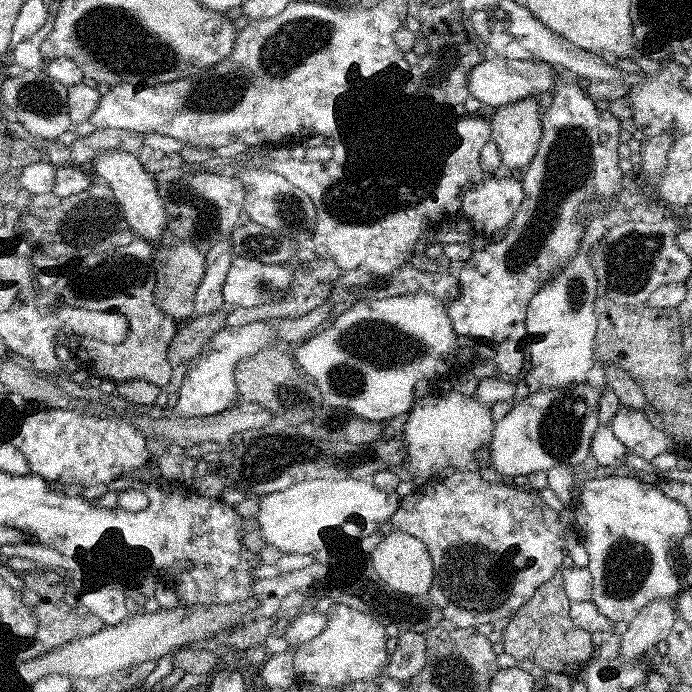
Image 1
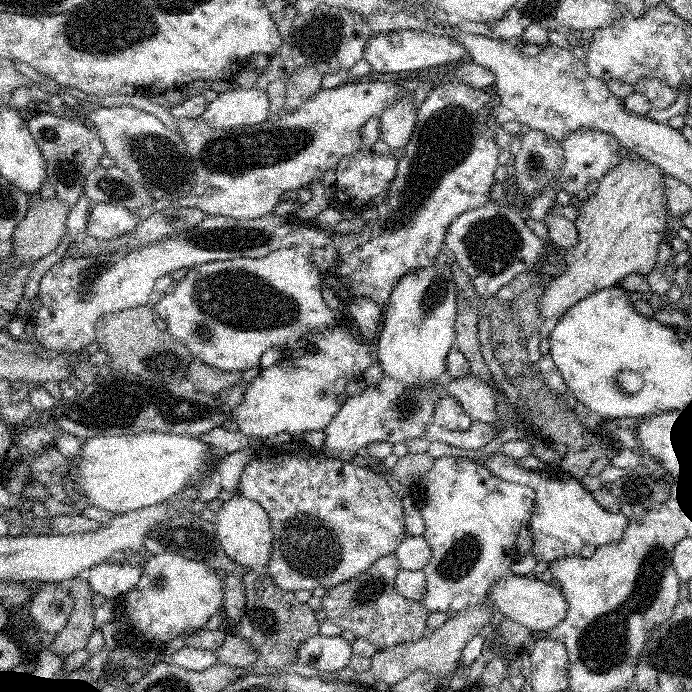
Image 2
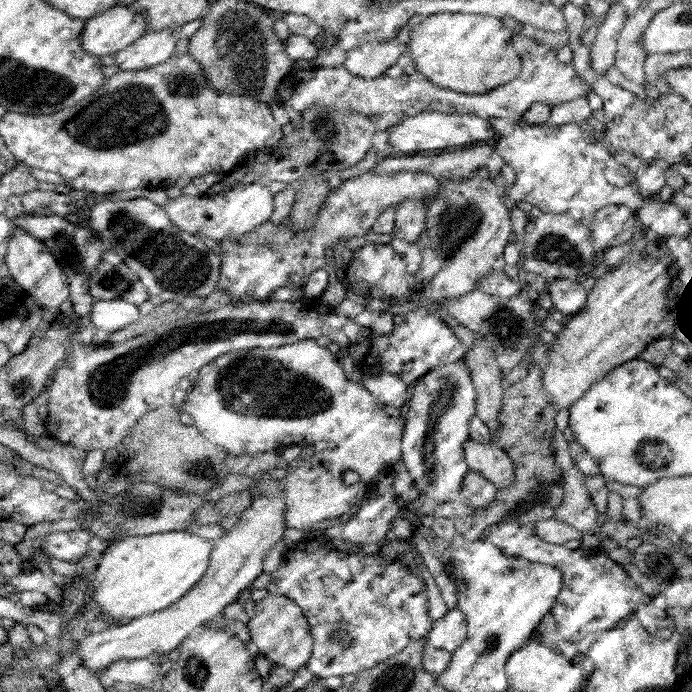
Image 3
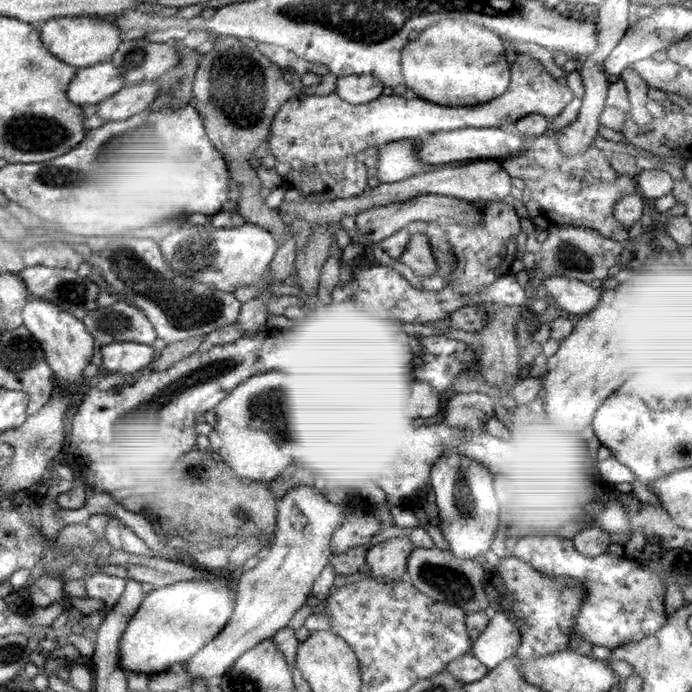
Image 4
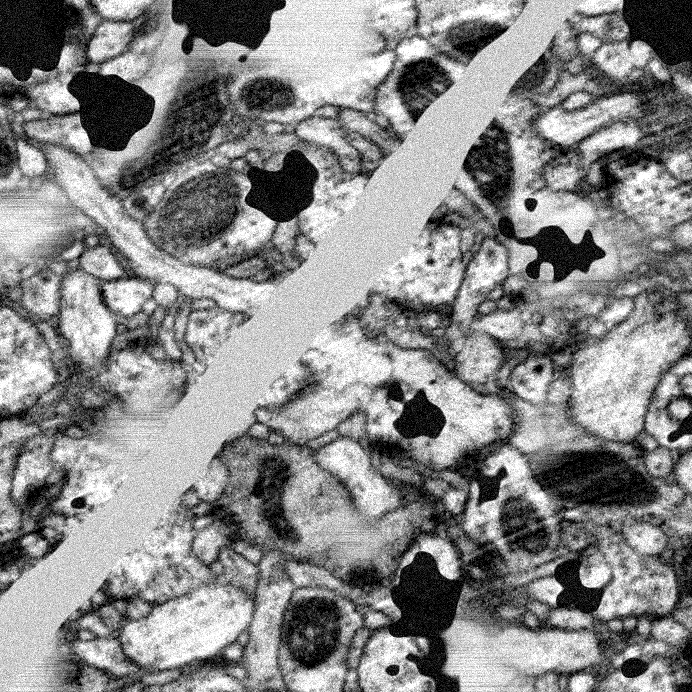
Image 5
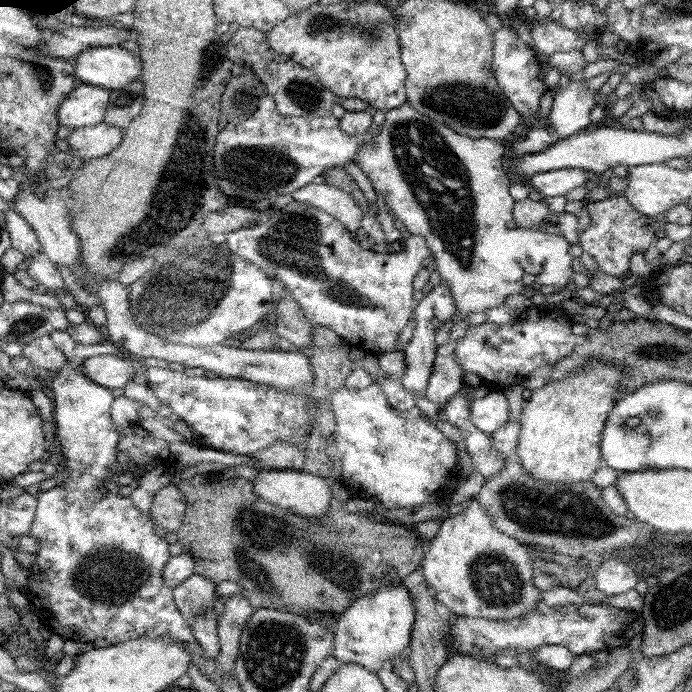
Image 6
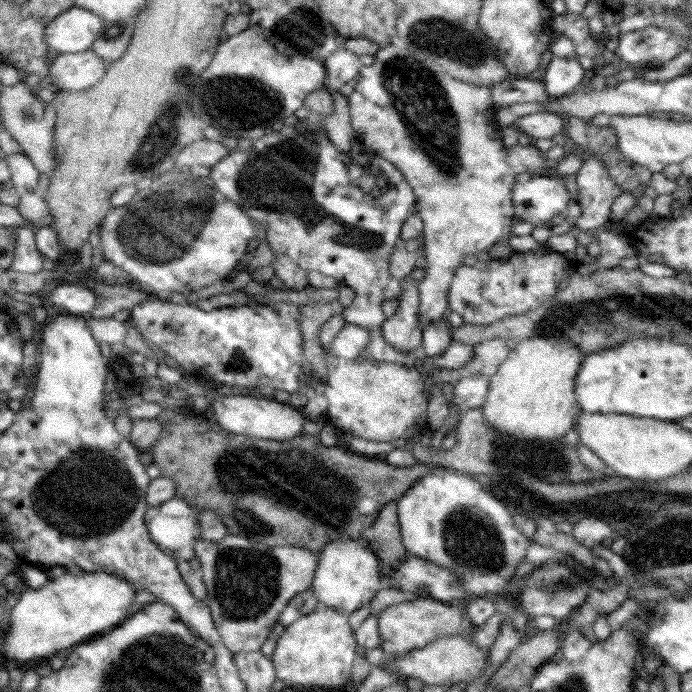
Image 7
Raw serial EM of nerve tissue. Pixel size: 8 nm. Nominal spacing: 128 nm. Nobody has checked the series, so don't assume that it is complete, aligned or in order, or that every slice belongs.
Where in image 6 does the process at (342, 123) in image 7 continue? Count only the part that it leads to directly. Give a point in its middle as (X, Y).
(324, 197)

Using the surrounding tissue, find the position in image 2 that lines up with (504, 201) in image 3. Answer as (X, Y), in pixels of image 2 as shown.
(491, 121)

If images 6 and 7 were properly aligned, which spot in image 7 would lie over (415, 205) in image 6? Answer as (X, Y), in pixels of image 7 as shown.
(407, 145)

